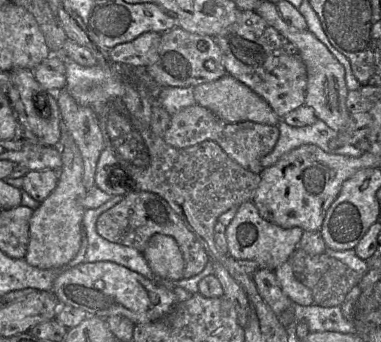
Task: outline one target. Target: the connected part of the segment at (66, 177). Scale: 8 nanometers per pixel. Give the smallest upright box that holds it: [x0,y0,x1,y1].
[25,121,89,269]

